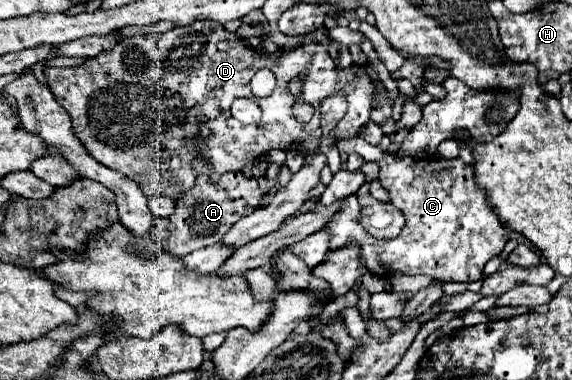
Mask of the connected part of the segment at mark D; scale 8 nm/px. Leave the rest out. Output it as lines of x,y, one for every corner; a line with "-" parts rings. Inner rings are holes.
212,22
208,28
212,30
192,32
188,28
188,34
180,34
172,28
166,34
122,38
114,48
104,50
94,58
86,58
84,64
70,68
44,68
52,94
72,118
74,134
100,164
126,176
146,176
156,168
180,170
174,174
172,188
166,184
164,176
160,176
158,182
148,184
148,188
156,194
178,194
178,190
186,192
194,188
196,178
188,164
192,150
202,150
204,156
212,160
212,182
218,182
224,172
240,172
246,164
262,158
272,148
288,150
306,140
312,140
316,146
320,138
320,104
334,92
342,90
350,106
350,120
342,120
336,126
338,138
356,136
370,120
374,86
362,66
354,66
354,72
352,68
336,72
336,64
330,54
308,36
301,39
294,54
276,52
262,56
256,50
248,50
242,38
226,40
228,30
224,26
-
258,68
270,68
276,74
278,84
272,96
258,98
258,104
262,106
262,120
246,126
232,118
230,104
240,96
254,98
248,82
-
295,78
304,80
302,100
316,108
314,118
306,124
300,124
294,118
292,104
296,98
286,92
286,82
-
200,124
208,124
210,128
206,142
200,140
-
168,142
176,142
176,148
168,150
-
172,152
176,152
176,158
166,156

